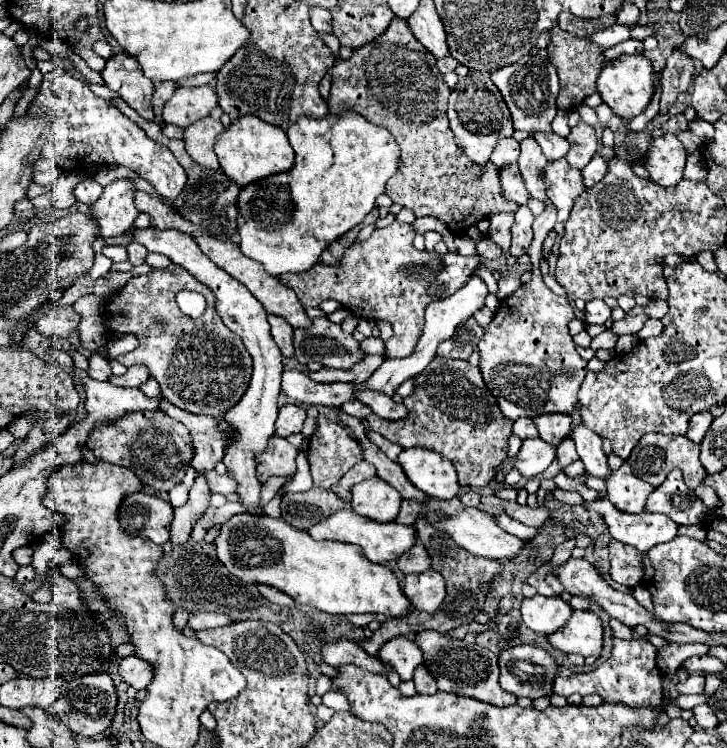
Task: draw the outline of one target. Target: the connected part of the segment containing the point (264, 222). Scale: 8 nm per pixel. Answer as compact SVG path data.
M345 110L341 114L327 114L323 118L299 118L293 126L289 126L289 130L286 131L289 142L295 150L295 168L285 172L285 174L275 174L275 176L269 176L263 180L263 184L255 182L255 184L249 184L241 190L239 194L239 212L245 216L245 226L239 228L239 248L241 252L251 258L251 260L257 260L263 264L263 268L273 274L273 276L281 276L281 274L297 274L297 272L305 272L309 270L321 256L321 252L333 242L337 240L339 236L343 236L345 232L349 232L351 228L355 228L357 224L363 222L363 218L375 208L375 200L377 196L385 194L385 184L387 180L393 176L393 172L397 172L401 168L401 152L397 148L397 142L393 138L393 134L389 134L389 130L377 126L377 124L371 124L367 122L365 118L361 118L361 114L353 114L353 110Z

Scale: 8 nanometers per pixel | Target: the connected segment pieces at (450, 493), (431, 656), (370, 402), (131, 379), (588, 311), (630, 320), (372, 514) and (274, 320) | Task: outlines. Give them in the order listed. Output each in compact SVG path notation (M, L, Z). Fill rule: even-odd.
M405 448L397 462L407 478L425 494L433 498L455 498L459 494L459 480L453 464L425 448Z
M425 630L415 636L417 646L425 654L425 664L437 678L437 686L443 692L453 692L459 696L469 696L493 706L513 706L517 704L515 694L507 694L499 684L499 656L477 644L467 644L463 640L449 640L447 634L435 630Z
M365 390L361 394L357 394L357 398L367 404L369 408L373 408L373 412L381 418L387 418L387 420L403 420L409 416L409 410L403 406L403 404L395 404L393 398L385 396L385 394L379 394L379 392L373 392L373 390Z
M131 366L123 376L111 376L109 382L123 388L139 388L149 380L149 372L145 366Z
M591 300L585 306L585 322L587 324L605 324L611 318L611 308L603 300Z
M627 314L623 320L613 322L611 332L619 334L619 336L623 336L623 334L637 334L637 332L643 328L645 322L647 322L647 316L645 316L645 314L639 314L639 316Z
M377 476L353 486L353 510L361 516L389 522L397 518L401 502L403 496Z
M269 314L269 324L271 324L271 336L275 340L275 344L279 346L281 354L285 358L293 358L293 328L279 316Z

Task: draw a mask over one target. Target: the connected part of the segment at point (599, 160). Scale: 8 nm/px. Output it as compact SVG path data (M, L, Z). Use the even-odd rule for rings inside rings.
M595 154L593 156L593 160L581 170L581 174L583 174L583 180L585 180L585 186L587 188L591 188L591 186L595 186L597 182L601 182L601 178L605 176L605 170L607 170L607 160L601 156L601 154Z

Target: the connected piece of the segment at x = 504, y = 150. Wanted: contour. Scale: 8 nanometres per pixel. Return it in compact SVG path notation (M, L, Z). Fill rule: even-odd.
M501 138L501 142L497 142L493 154L491 154L491 162L495 166L507 166L517 162L519 158L519 142L515 138Z

